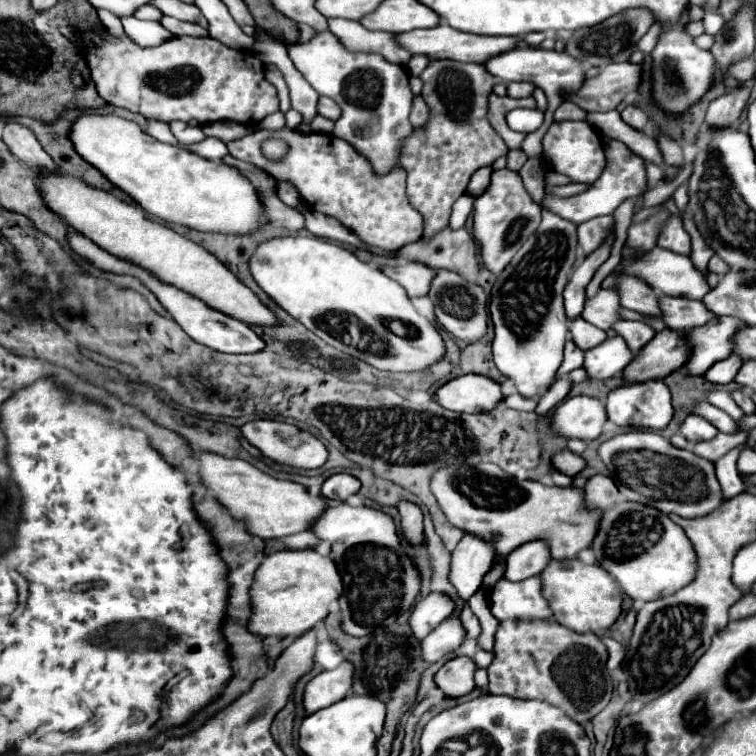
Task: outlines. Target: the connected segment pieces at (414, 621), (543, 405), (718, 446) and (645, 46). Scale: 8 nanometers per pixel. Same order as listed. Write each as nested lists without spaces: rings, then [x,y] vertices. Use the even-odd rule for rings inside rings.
[[[427,595],[411,611],[409,627],[415,639],[425,639],[441,621],[445,621],[453,611],[453,603],[445,595]]]
[[[555,381],[555,383],[551,385],[551,389],[541,397],[541,403],[537,403],[535,413],[537,413],[539,417],[547,417],[549,411],[551,411],[557,403],[561,403],[561,401],[565,399],[565,395],[569,393],[569,389],[571,389],[571,383],[569,383],[569,381]]]
[[[717,433],[713,439],[709,441],[701,441],[701,443],[695,443],[691,449],[695,455],[701,455],[703,459],[707,461],[717,461],[719,457],[723,457],[725,453],[729,453],[733,447],[741,445],[747,441],[747,433],[733,433],[733,435],[723,435],[723,433]]]
[[[655,23],[655,25],[647,31],[647,35],[643,35],[643,39],[637,43],[637,49],[639,49],[639,51],[651,51],[651,49],[655,47],[657,37],[659,37],[661,31],[663,31],[663,27],[661,27],[659,23]]]

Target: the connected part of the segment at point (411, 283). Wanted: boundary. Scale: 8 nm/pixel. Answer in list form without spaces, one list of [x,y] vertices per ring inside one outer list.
[[[401,263],[401,265],[395,265],[395,267],[401,269],[401,271],[395,271],[395,269],[389,267],[389,265],[381,265],[379,269],[381,269],[387,277],[395,279],[395,281],[407,291],[409,297],[427,295],[433,277],[429,277],[429,275],[427,275],[429,271],[425,271],[425,269],[431,269],[431,267],[425,267],[425,265],[421,265],[421,263]]]

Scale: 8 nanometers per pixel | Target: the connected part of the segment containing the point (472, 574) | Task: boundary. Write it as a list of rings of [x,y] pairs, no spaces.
[[[465,535],[451,555],[449,583],[455,587],[459,599],[467,601],[479,587],[485,573],[491,569],[491,545],[475,535]]]

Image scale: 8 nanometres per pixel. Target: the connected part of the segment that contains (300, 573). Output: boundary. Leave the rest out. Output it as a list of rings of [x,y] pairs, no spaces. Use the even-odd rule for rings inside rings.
[[[315,549],[303,551],[275,551],[263,559],[255,571],[251,585],[251,613],[249,631],[259,637],[279,637],[297,639],[309,631],[315,623],[327,617],[329,603],[337,599],[343,591],[341,577],[335,563],[329,557],[319,555]]]

